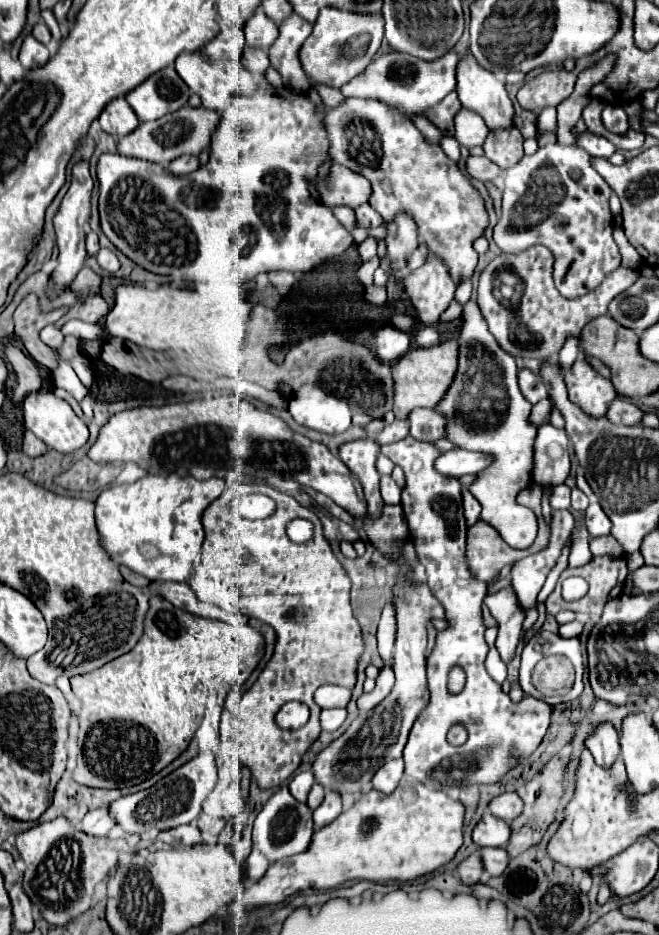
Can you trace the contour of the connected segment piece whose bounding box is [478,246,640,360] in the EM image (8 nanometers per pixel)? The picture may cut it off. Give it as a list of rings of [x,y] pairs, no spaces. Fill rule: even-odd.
[[[532,246],[516,256],[498,254],[480,276],[478,306],[498,344],[514,358],[550,360],[562,350],[570,336],[578,338],[580,330],[590,320],[606,314],[606,308],[614,296],[630,288],[630,284],[640,278],[638,270],[618,268],[594,292],[568,300],[554,288],[552,264],[554,256],[546,246]]]

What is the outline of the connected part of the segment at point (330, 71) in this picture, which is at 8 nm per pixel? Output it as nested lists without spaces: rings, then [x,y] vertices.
[[[322,8],[312,36],[300,48],[300,64],[308,80],[318,86],[342,88],[354,76],[358,76],[374,58],[384,38],[384,18],[380,14],[352,14],[336,8]]]

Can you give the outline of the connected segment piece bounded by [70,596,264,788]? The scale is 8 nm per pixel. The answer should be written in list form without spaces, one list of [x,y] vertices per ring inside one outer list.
[[[154,596],[150,600],[150,610],[146,612],[144,634],[130,652],[118,660],[112,660],[110,664],[104,664],[102,668],[96,668],[94,672],[70,678],[72,692],[82,702],[78,714],[78,740],[82,742],[82,754],[76,758],[72,778],[78,784],[92,788],[126,788],[158,774],[180,752],[186,750],[196,728],[200,726],[210,690],[214,690],[218,684],[228,684],[228,688],[244,684],[262,654],[264,638],[248,624],[232,626],[220,620],[200,618],[172,606],[160,596]]]

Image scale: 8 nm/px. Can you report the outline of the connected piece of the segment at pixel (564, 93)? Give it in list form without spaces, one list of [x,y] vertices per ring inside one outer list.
[[[582,56],[582,60],[576,60],[574,70],[544,70],[538,74],[528,86],[518,90],[518,102],[522,108],[540,112],[546,106],[558,106],[562,100],[566,100],[572,94],[576,76],[582,72],[582,68],[590,66],[590,56]]]

